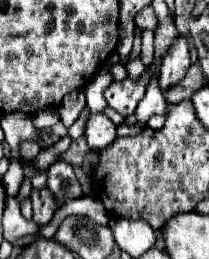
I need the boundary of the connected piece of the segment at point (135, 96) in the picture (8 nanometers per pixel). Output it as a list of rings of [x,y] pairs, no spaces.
[[[148,66],[148,70],[144,72],[144,76],[142,76],[138,82],[132,82],[130,78],[124,78],[122,82],[112,82],[112,84],[104,90],[106,104],[108,104],[112,110],[120,112],[122,116],[134,114],[138,102],[142,100],[144,92],[146,92],[148,80],[150,80],[150,66]]]

